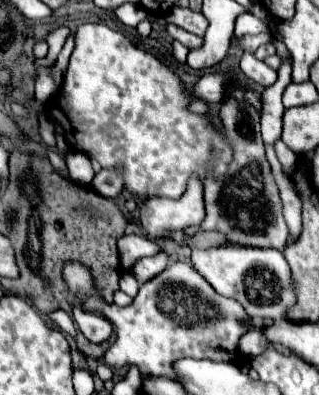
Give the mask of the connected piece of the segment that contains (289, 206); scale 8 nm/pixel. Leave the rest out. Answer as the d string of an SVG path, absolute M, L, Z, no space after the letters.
M266 145L265 150L271 169L273 169L273 175L275 175L275 181L277 181L279 191L281 191L283 215L285 215L285 221L289 225L291 239L297 239L297 235L301 233L301 199L299 199L291 179L281 171L281 163L279 163L277 158L275 147Z

